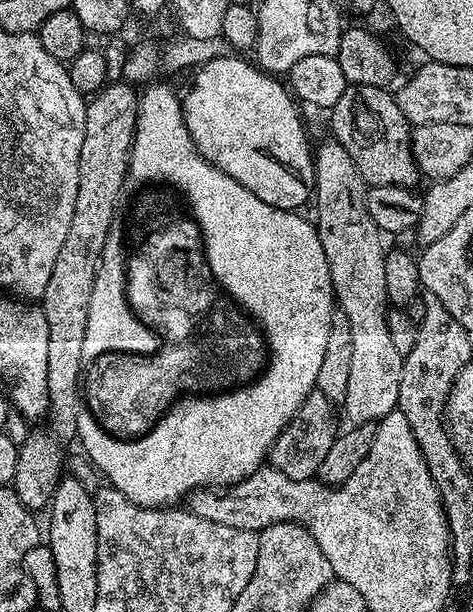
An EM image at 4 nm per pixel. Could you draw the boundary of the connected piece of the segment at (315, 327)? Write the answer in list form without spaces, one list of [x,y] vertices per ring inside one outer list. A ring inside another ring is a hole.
[[[151,83],[145,86],[144,92],[141,94],[138,102],[138,118],[136,119],[136,131],[134,132],[134,142],[130,148],[130,162],[128,163],[128,171],[126,172],[126,178],[124,179],[124,187],[122,188],[121,200],[125,202],[124,209],[128,212],[134,213],[131,217],[121,218],[120,229],[126,233],[130,233],[129,240],[132,243],[140,243],[140,241],[146,241],[146,239],[152,239],[154,235],[166,231],[168,227],[172,225],[180,225],[180,223],[188,223],[192,225],[196,231],[200,230],[200,257],[202,257],[202,265],[206,267],[208,271],[208,279],[210,279],[210,301],[206,305],[206,309],[200,313],[200,317],[196,319],[196,327],[192,327],[188,331],[188,335],[184,337],[178,337],[178,339],[172,339],[172,341],[166,341],[166,343],[160,343],[160,351],[166,347],[166,345],[196,345],[196,343],[202,343],[208,339],[210,335],[210,329],[212,329],[212,315],[214,315],[214,307],[216,303],[226,303],[232,311],[234,311],[234,319],[240,319],[244,323],[244,327],[248,325],[252,329],[252,333],[248,335],[254,335],[254,343],[258,345],[258,351],[260,351],[260,363],[256,367],[256,371],[242,379],[242,381],[230,381],[228,385],[220,385],[216,387],[216,383],[212,387],[198,387],[196,391],[204,391],[201,399],[192,399],[187,397],[184,404],[184,409],[192,409],[188,413],[188,419],[184,419],[184,423],[180,421],[180,409],[178,409],[178,425],[172,425],[172,423],[162,423],[158,425],[158,430],[154,433],[154,437],[146,437],[146,441],[142,441],[142,445],[118,445],[114,437],[110,437],[97,424],[93,417],[90,415],[84,415],[78,420],[78,433],[77,440],[82,441],[81,448],[84,450],[87,457],[94,462],[94,468],[98,470],[99,474],[103,478],[106,477],[109,484],[116,491],[120,491],[128,499],[132,499],[132,503],[136,503],[140,507],[148,507],[149,509],[165,509],[167,507],[174,507],[179,504],[178,501],[185,498],[187,495],[194,492],[196,489],[205,489],[207,487],[225,487],[227,485],[235,485],[238,481],[243,481],[248,475],[252,475],[257,469],[263,468],[264,462],[270,456],[270,448],[272,443],[276,443],[276,439],[280,435],[280,431],[288,422],[292,419],[292,415],[296,415],[296,411],[300,407],[300,403],[304,403],[304,399],[310,392],[316,387],[316,374],[320,372],[320,363],[324,359],[324,346],[328,343],[328,327],[332,323],[332,315],[336,308],[336,302],[334,300],[334,288],[332,287],[332,275],[328,271],[328,259],[324,259],[324,247],[320,247],[320,235],[313,220],[305,221],[301,216],[303,215],[298,211],[291,211],[289,209],[277,209],[272,207],[268,203],[264,203],[264,199],[256,199],[256,195],[252,195],[252,191],[248,191],[248,187],[240,187],[240,183],[236,183],[236,179],[232,179],[228,175],[224,175],[224,171],[220,171],[216,166],[209,165],[200,154],[198,154],[198,148],[194,146],[194,140],[188,135],[188,127],[184,123],[182,118],[182,102],[179,94],[174,94],[172,90],[166,85],[158,85],[159,83]],[[186,165],[196,165],[202,175],[206,177],[206,187],[212,187],[216,189],[216,193],[210,193],[206,191],[206,197],[204,197],[204,203],[210,205],[210,213],[204,211],[204,219],[198,217],[198,209],[194,209],[194,201],[190,201],[190,193],[186,193],[186,189],[182,189],[182,185],[178,185],[177,181],[184,181],[182,175],[184,175],[184,169]],[[154,167],[160,167],[164,169],[164,175],[172,173],[174,175],[174,181],[169,181],[166,177],[145,177],[142,181],[137,181],[137,177],[142,177],[144,173],[150,173]],[[210,241],[214,243],[214,253],[216,255],[216,267],[224,267],[224,271],[228,271],[228,281],[230,281],[229,287],[226,285],[226,281],[222,281],[222,277],[218,277],[218,273],[214,273],[214,261],[210,261]]]

